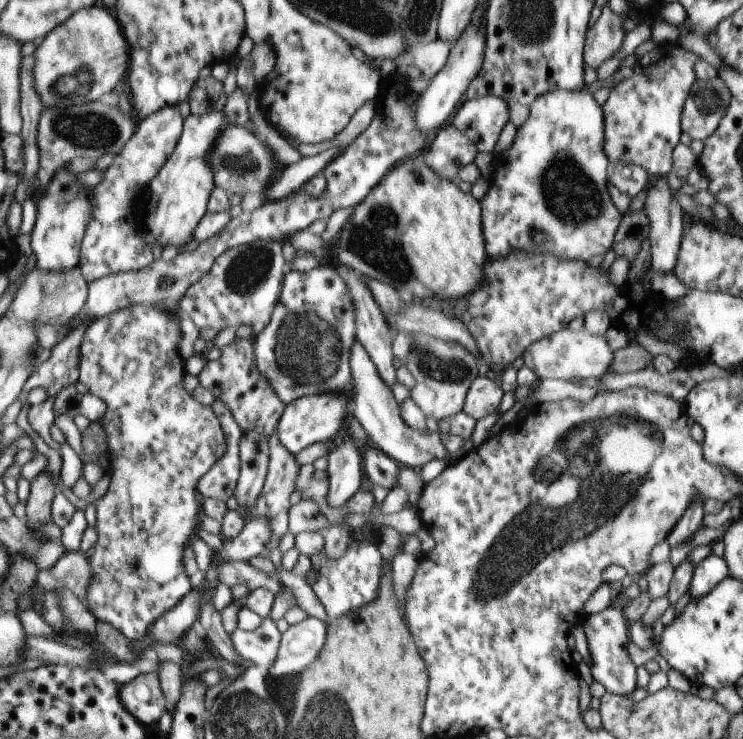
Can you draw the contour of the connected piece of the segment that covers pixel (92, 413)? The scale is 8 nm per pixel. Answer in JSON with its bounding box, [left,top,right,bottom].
[55,384,109,422]

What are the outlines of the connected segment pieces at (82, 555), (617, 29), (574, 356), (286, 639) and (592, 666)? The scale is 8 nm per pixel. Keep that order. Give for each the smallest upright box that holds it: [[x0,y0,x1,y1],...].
[[37,549,93,606],[585,5,625,70],[523,328,613,380],[269,617,328,678],[582,605,636,695]]

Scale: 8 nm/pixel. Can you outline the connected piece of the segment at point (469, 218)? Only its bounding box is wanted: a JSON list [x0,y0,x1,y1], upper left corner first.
[335,155,490,301]

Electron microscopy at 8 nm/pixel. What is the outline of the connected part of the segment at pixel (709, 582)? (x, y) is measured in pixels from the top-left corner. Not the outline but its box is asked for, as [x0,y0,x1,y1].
[688,553,727,599]

